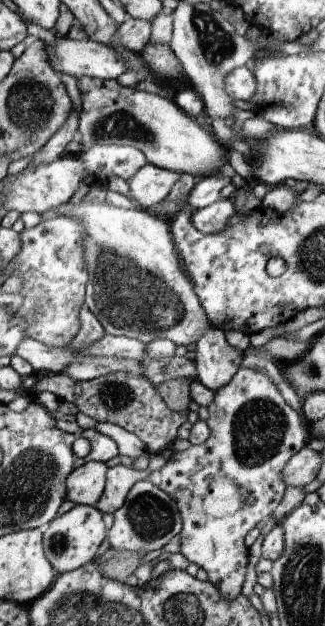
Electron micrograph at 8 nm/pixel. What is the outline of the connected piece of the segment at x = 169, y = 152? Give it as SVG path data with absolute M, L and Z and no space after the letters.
M82 77L77 84L83 95L78 127L82 152L93 145L133 146L145 154L149 164L181 174L190 173L197 179L223 168L225 151L221 145L189 114L185 115L173 100L140 92L135 86L122 86L117 79Z

